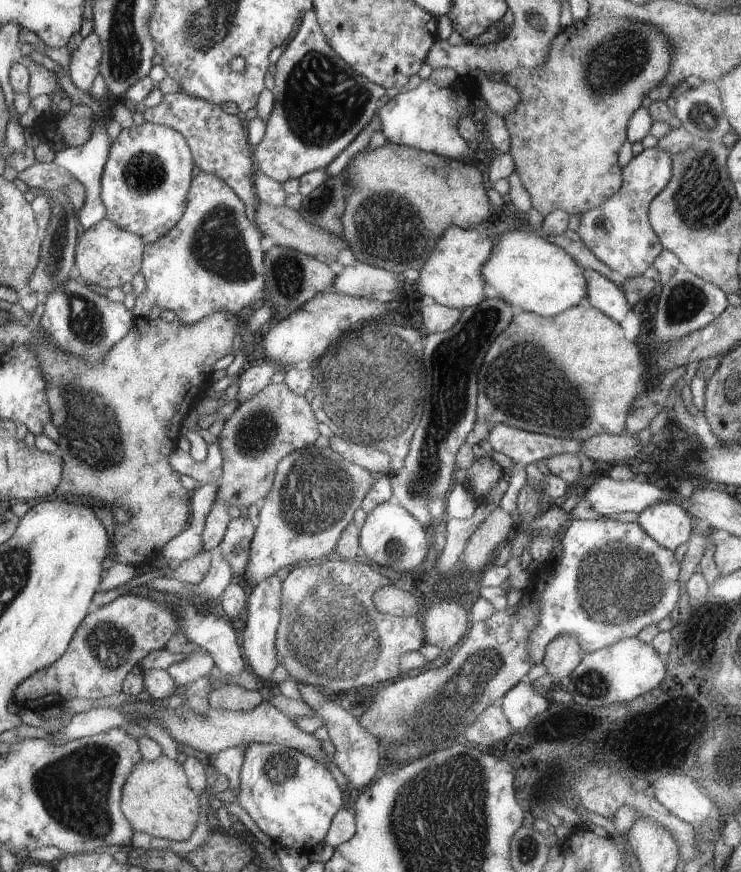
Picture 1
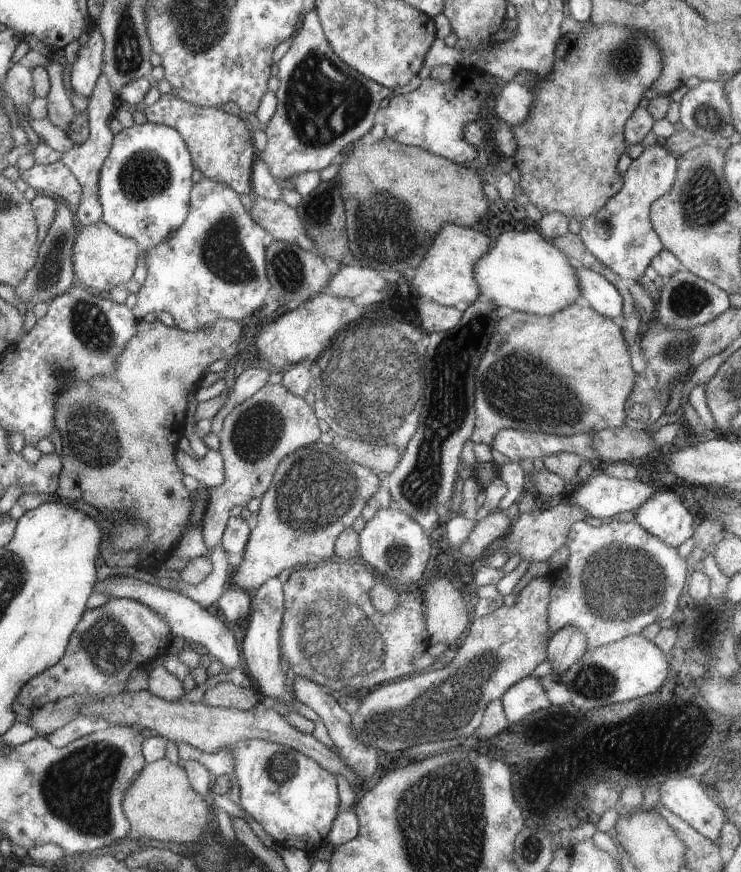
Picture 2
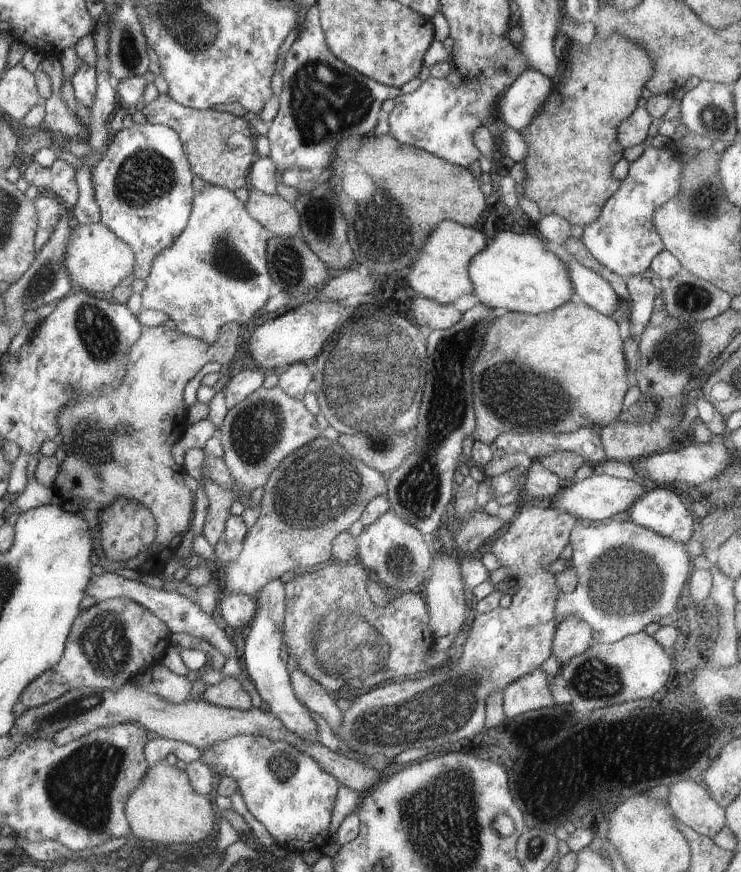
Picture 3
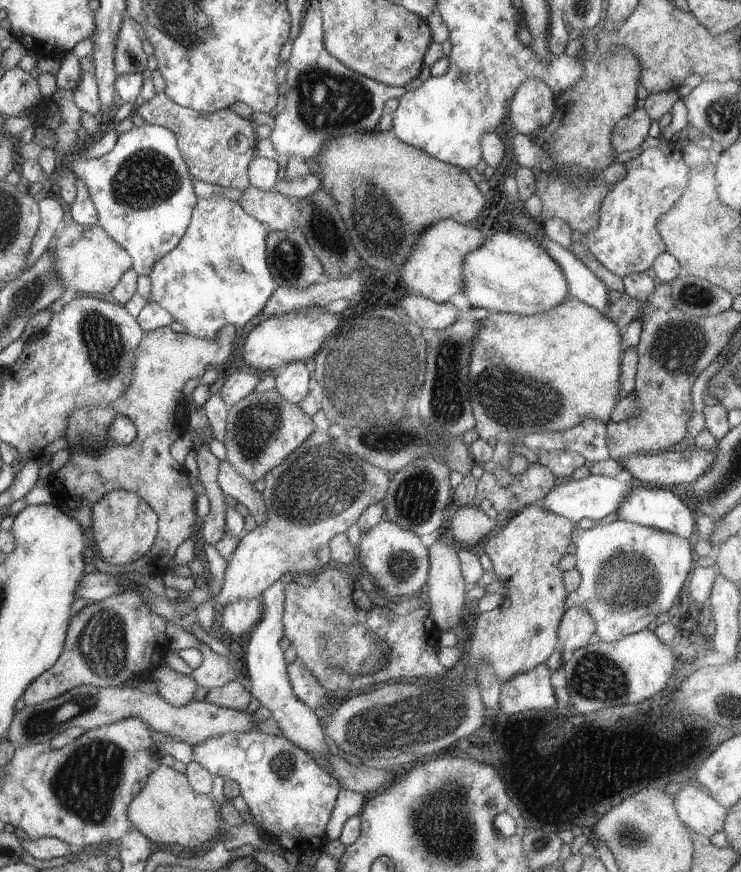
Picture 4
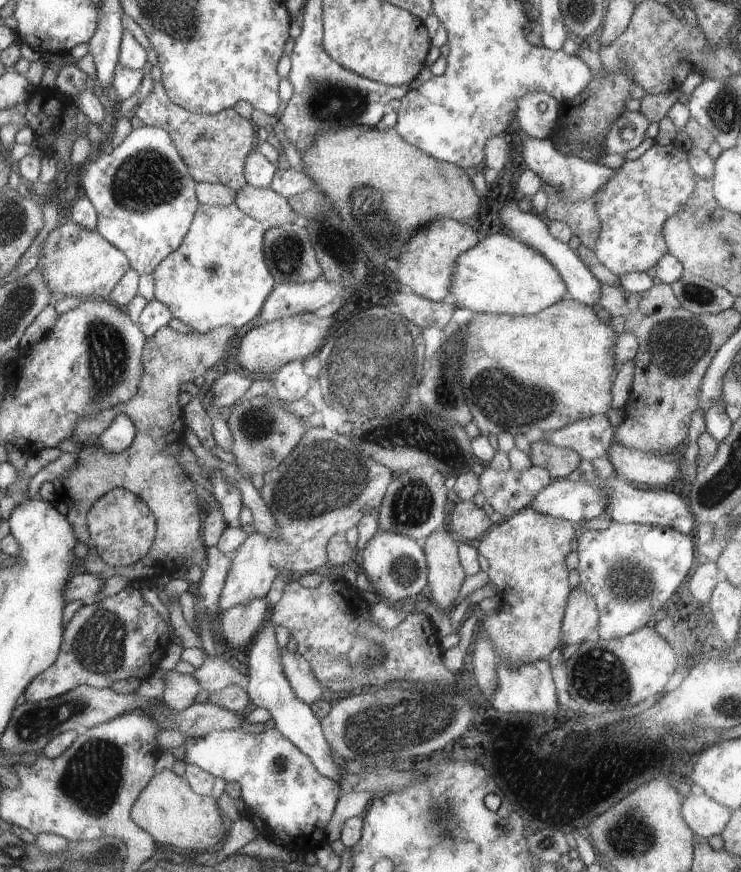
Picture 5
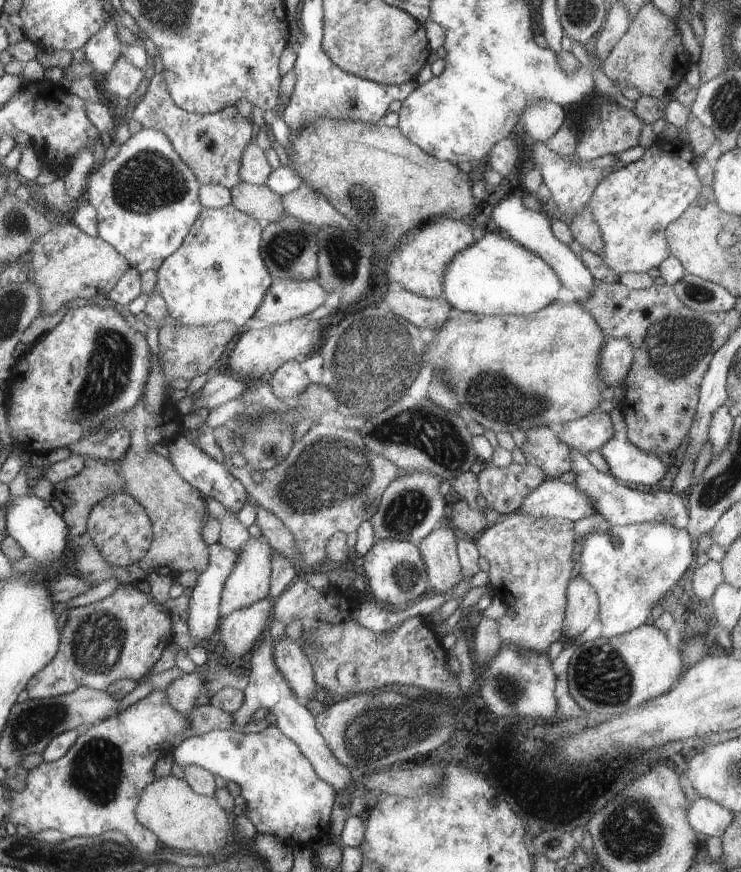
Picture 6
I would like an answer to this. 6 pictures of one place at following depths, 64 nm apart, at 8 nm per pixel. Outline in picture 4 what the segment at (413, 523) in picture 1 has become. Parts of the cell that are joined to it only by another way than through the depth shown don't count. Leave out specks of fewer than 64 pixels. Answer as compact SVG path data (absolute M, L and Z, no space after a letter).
M384 518L378 526L360 536L359 558L366 572L373 577L373 582L387 600L411 598L418 595L428 576L428 548L420 544L418 534L402 528L396 521Z

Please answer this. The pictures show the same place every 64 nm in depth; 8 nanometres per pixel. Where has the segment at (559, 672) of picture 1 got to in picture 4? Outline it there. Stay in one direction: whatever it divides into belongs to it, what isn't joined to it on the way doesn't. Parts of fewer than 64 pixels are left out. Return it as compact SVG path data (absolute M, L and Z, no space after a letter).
M568 608L562 616L560 630L557 632L560 652L580 650L588 646L590 638L596 632L594 620L584 608Z

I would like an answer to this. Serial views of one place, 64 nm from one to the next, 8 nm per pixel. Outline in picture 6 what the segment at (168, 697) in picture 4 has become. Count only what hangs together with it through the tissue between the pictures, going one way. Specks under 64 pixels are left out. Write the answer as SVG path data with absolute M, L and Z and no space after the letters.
M198 672L184 674L172 681L166 688L169 704L177 712L188 714L196 704L196 699L204 692L204 681Z

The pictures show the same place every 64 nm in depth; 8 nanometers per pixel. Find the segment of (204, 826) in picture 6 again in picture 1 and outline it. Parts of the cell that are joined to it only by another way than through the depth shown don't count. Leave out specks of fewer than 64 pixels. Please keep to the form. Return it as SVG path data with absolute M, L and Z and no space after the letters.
M163 753L152 761L141 759L134 764L129 780L122 792L121 810L133 826L134 832L174 840L180 844L188 840L200 820L200 802L192 788L188 788L184 766L174 758L166 758Z

